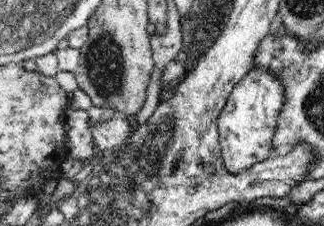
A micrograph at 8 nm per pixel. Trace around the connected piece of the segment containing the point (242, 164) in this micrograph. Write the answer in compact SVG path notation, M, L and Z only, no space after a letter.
M254 62L250 72L233 86L226 106L217 117L221 159L223 167L231 175L238 175L270 158L277 117L283 112L283 106L287 102L282 82L283 79L269 67L259 67Z

